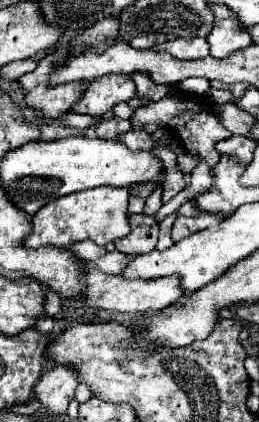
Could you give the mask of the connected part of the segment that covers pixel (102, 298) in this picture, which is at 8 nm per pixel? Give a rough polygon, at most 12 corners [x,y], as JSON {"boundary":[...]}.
{"boundary":[[87,270],[87,306],[151,314],[183,296],[175,276],[127,280]]}

